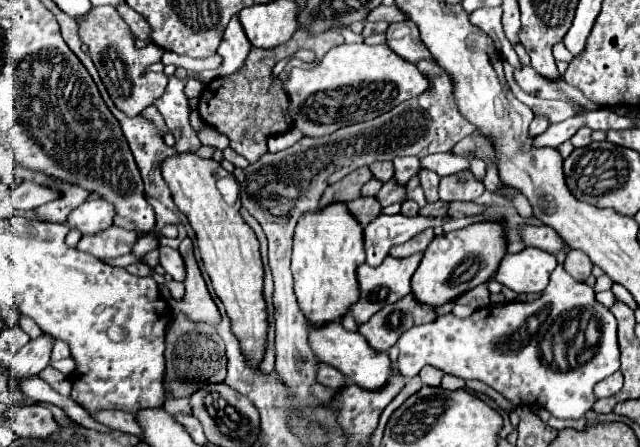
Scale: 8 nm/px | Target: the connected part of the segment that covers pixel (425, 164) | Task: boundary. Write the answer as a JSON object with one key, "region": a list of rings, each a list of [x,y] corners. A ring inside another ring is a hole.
{"region":[[[438,154],[438,156],[426,156],[420,160],[420,170],[434,170],[438,176],[450,176],[450,174],[458,174],[468,172],[470,164],[464,156],[456,156],[456,154]]]}

